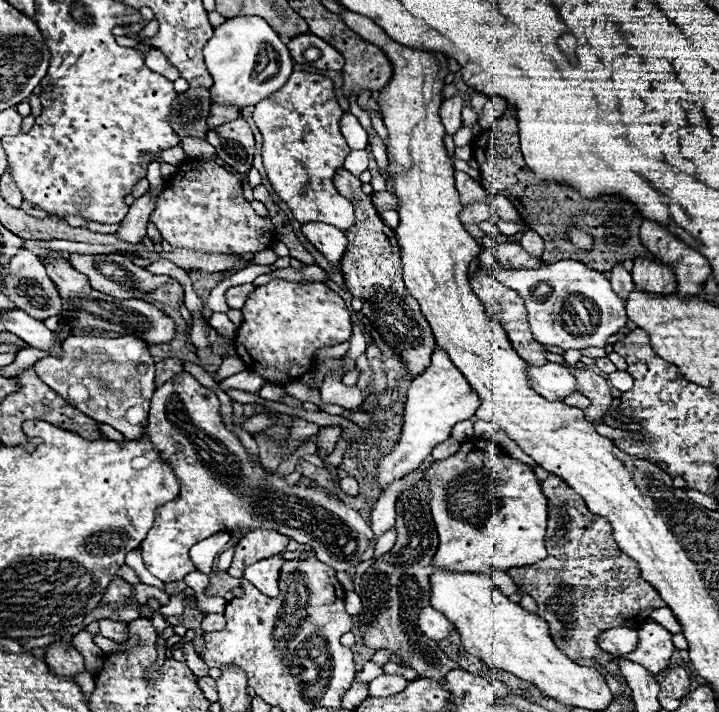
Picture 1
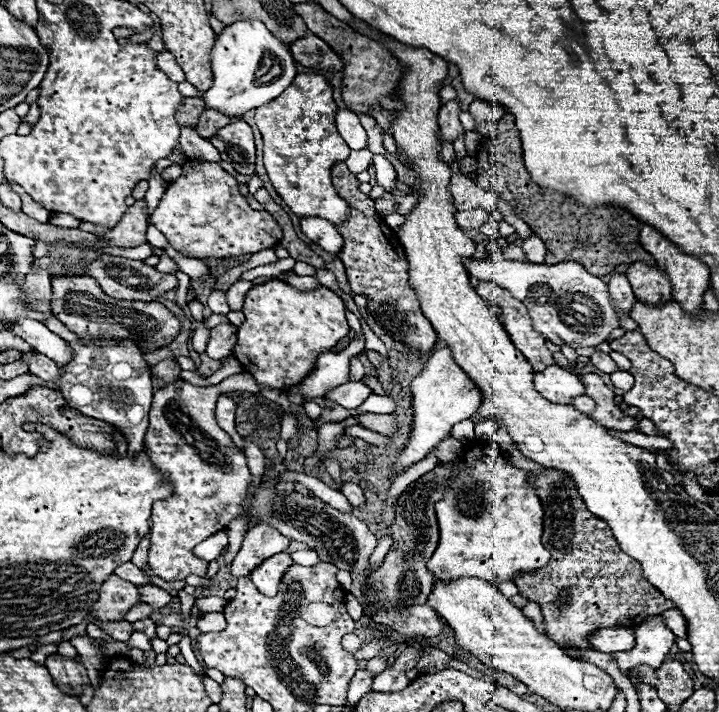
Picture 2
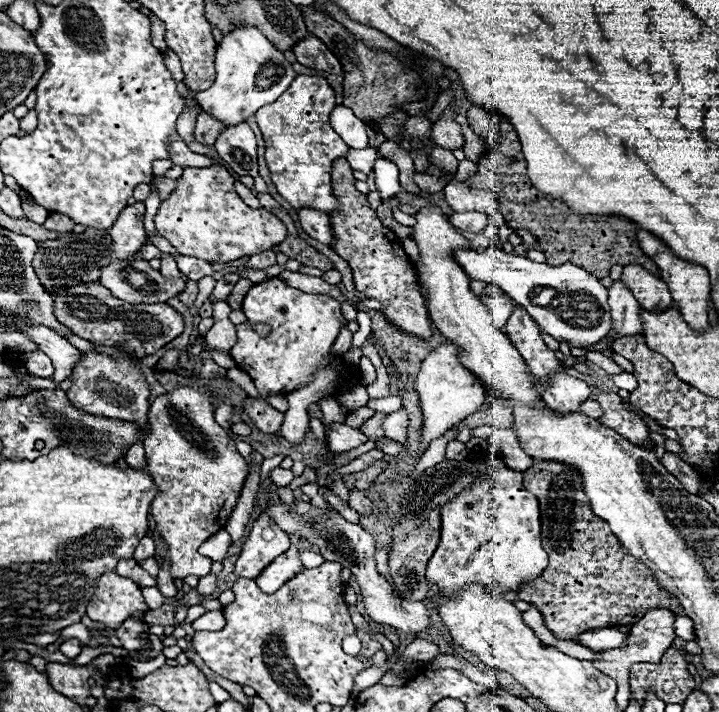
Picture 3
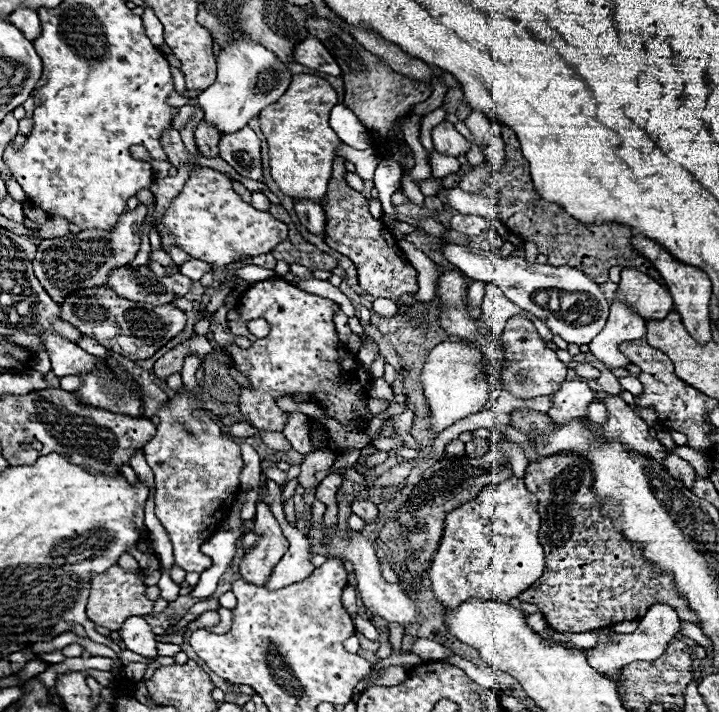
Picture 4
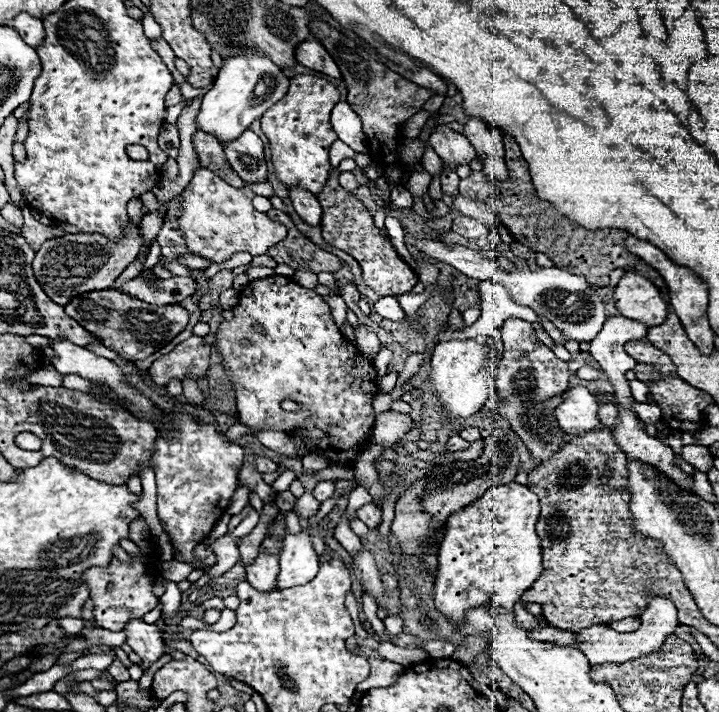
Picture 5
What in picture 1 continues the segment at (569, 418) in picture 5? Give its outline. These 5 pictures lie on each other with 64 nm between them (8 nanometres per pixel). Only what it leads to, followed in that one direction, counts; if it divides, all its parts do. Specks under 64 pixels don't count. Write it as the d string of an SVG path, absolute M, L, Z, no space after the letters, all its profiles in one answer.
M546 362L544 366L528 366L526 376L528 386L546 400L562 400L568 392L576 390L576 382L568 370L554 362Z

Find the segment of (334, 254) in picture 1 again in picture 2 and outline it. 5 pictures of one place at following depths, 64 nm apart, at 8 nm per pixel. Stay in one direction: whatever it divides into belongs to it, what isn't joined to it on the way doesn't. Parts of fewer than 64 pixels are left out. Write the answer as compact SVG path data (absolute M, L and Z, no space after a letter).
M302 220L302 232L332 256L336 256L342 250L344 240L338 234L336 226L328 224L328 220Z

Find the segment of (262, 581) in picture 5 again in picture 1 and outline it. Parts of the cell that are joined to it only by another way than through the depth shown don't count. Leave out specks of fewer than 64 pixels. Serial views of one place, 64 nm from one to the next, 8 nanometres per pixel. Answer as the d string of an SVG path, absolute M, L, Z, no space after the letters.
M252 530L244 534L244 538L236 544L234 560L228 568L228 574L234 578L242 578L242 568L248 564L254 564L256 560L262 560L264 556L280 554L288 546L288 536L272 532L272 530Z

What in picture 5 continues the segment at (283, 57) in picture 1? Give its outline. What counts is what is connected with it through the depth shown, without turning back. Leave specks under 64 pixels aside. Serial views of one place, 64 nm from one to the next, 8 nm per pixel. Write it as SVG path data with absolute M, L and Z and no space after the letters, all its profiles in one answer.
M242 52L222 60L222 68L212 84L212 88L202 96L202 108L198 114L198 128L212 132L220 144L224 140L232 140L232 136L240 136L244 128L250 128L254 120L258 120L272 104L276 104L288 92L290 78L278 68L264 52Z

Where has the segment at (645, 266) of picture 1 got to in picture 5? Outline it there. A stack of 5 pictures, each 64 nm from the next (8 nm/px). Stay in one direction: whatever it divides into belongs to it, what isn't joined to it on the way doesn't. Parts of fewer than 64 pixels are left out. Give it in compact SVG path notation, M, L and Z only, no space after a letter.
M626 272L614 290L616 308L624 316L648 324L660 324L668 314L668 302L662 292L644 276Z

